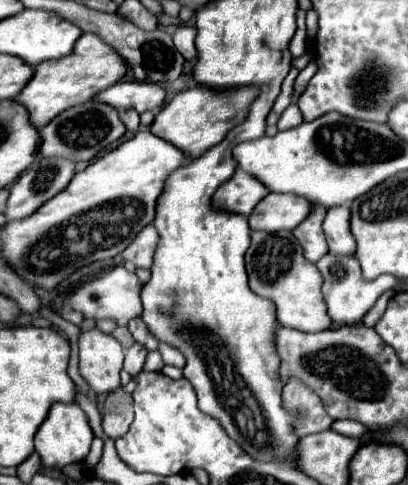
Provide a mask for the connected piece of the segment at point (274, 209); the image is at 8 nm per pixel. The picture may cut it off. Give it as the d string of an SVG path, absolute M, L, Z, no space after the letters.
M268 193L248 217L250 229L264 229L264 231L282 231L294 229L306 215L310 215L312 205L306 199L298 199L296 195L278 195Z

